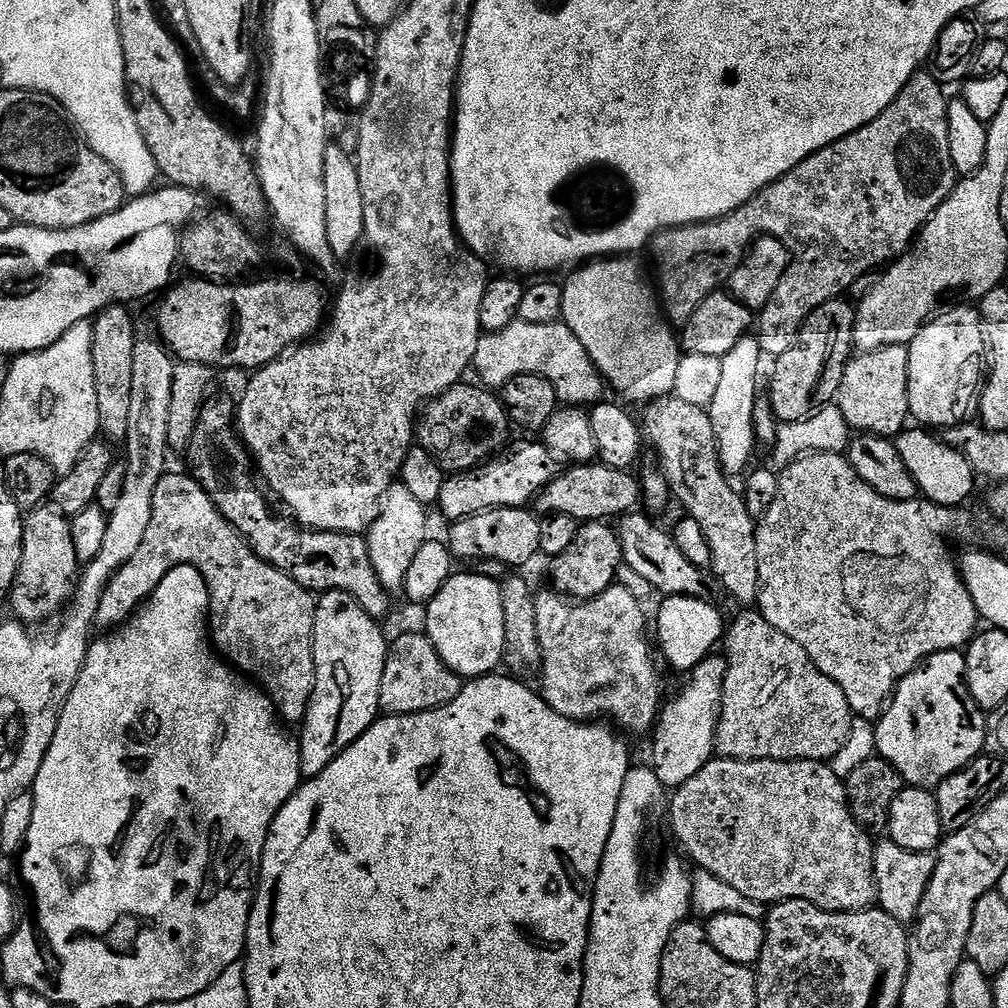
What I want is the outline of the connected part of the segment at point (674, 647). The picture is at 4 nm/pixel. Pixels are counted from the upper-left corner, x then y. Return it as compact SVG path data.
M664 596L661 601L656 620L654 616L654 640L658 645L659 655L662 660L664 655L664 660L670 667L677 668L683 674L691 673L706 657L717 651L716 643L725 639L726 619L716 609L717 605L707 598Z

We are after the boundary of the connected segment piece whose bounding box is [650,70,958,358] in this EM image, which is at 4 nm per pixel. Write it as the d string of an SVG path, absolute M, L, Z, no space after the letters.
M921 70L910 78L910 82L906 82L898 98L894 98L894 102L890 102L890 106L886 106L886 110L882 110L874 122L810 154L801 164L794 166L794 170L765 186L732 215L719 220L706 220L703 224L686 224L682 228L661 231L651 241L650 249L656 259L656 272L660 275L658 288L662 293L662 308L667 319L672 322L688 320L712 293L712 259L716 252L724 256L739 244L748 246L761 236L773 236L788 248L790 263L788 273L782 282L778 282L778 290L774 290L770 302L762 309L764 321L761 324L759 321L758 336L760 351L765 357L775 358L786 354L796 340L800 327L815 308L827 300L843 297L855 280L873 271L871 268L879 264L887 265L903 256L920 229L956 187L958 173L950 162L948 137L949 97L944 96L943 90L941 81L931 71Z

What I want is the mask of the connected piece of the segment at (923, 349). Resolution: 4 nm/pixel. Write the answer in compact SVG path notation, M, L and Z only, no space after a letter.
M975 307L956 308L941 314L927 322L907 345L907 361L910 365L907 378L908 410L913 421L932 430L971 424L977 419L980 411L980 393L988 369L987 340L984 337L983 320L979 311Z

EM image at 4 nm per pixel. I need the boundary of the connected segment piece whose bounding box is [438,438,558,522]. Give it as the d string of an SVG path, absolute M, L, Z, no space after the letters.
M524 439L528 440L522 441L507 454L497 455L477 468L471 468L468 472L457 472L445 479L438 509L440 508L448 522L465 520L488 512L491 508L523 508L535 501L541 490L558 475L558 461L543 442L536 441L535 444L532 441L535 439Z

